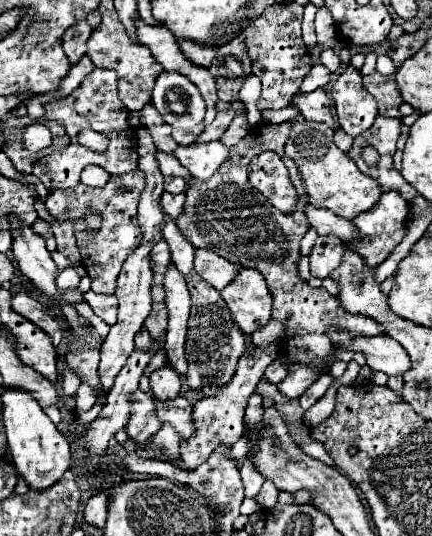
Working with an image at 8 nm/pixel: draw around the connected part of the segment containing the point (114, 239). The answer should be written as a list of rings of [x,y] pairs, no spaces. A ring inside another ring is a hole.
[[[140,169],[124,173],[124,175],[112,175],[102,189],[92,189],[88,185],[76,185],[72,189],[58,189],[48,193],[46,199],[46,209],[50,215],[60,217],[68,213],[72,219],[80,219],[88,207],[96,209],[104,221],[102,227],[96,235],[88,235],[86,231],[80,231],[76,235],[80,255],[82,255],[82,265],[86,267],[90,279],[92,279],[92,289],[96,293],[114,293],[114,281],[122,269],[122,263],[126,257],[140,245],[140,229],[136,221],[136,205],[140,199],[140,191],[144,189],[144,173]],[[118,187],[136,187],[130,191],[120,191]],[[76,193],[76,197],[74,197]]]

